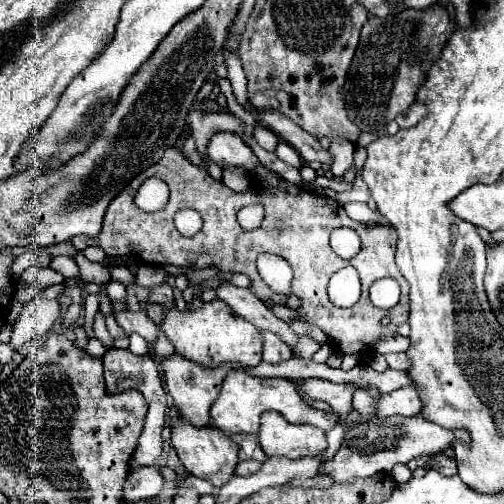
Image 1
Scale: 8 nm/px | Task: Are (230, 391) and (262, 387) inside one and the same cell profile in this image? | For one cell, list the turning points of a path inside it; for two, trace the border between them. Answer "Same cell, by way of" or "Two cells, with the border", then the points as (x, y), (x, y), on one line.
Same cell, by way of (246, 395)

